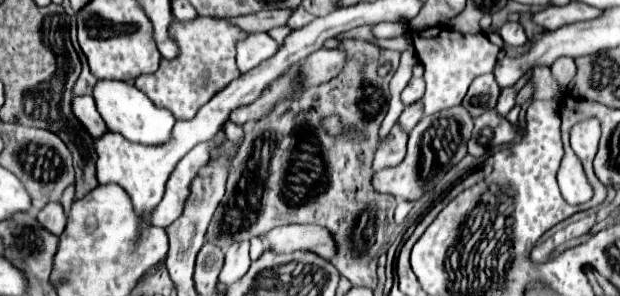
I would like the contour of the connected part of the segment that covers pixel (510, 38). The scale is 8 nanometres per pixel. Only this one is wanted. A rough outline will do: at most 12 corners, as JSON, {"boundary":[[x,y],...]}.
{"boundary":[[506,22],[500,36],[508,46],[528,40],[520,22]]}

